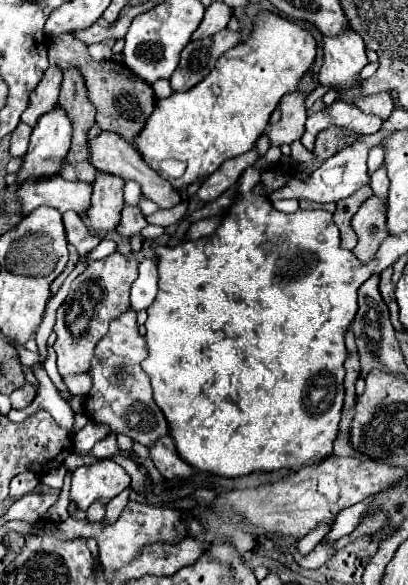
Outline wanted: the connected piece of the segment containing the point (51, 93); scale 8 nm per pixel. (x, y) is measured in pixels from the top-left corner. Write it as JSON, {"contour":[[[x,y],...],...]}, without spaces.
{"contour":[[[49,66],[37,84],[37,88],[29,96],[29,106],[21,114],[21,122],[35,126],[39,116],[51,108],[57,106],[59,98],[59,88],[61,88],[61,68],[59,66]]]}

